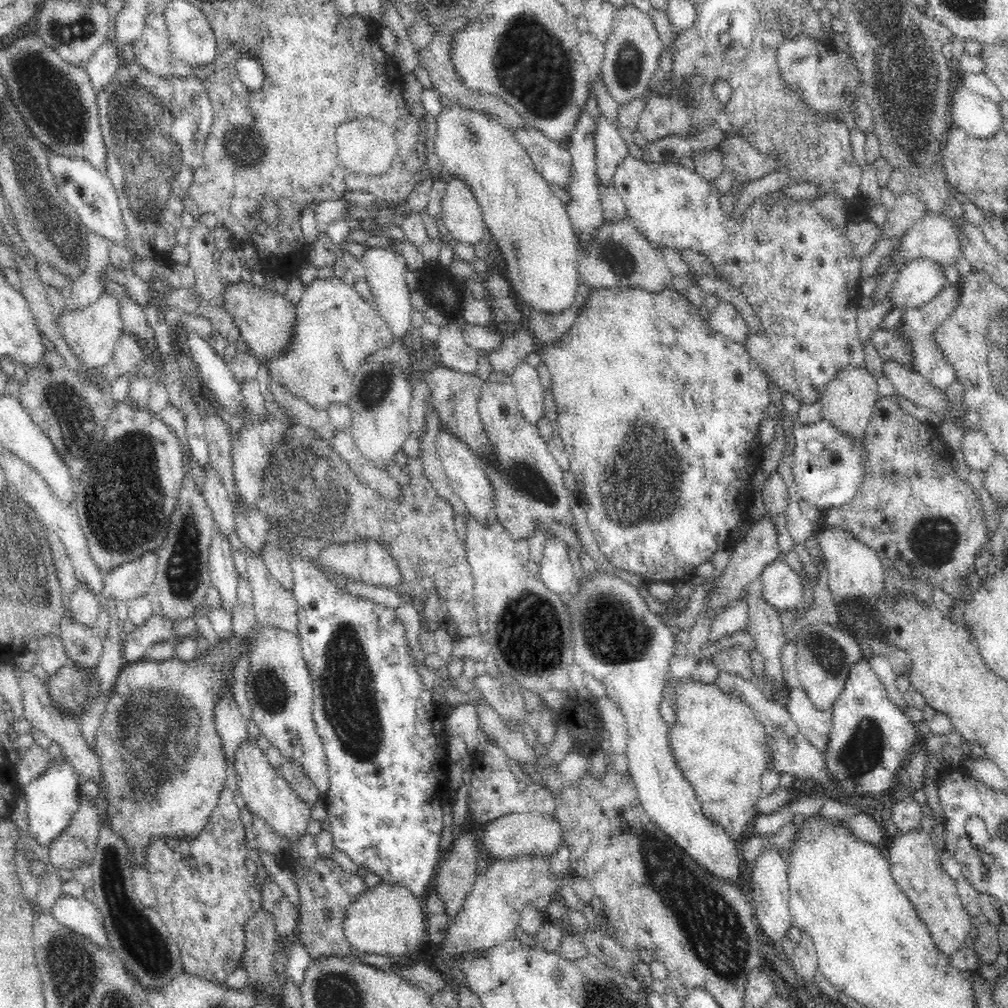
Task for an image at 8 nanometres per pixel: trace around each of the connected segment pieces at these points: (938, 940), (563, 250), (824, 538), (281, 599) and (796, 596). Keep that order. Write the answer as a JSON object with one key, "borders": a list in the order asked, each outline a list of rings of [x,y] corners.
{"borders":[[[[922,828],[914,829],[910,832],[900,832],[890,838],[887,843],[889,845],[888,863],[890,864],[891,874],[896,885],[904,890],[906,897],[916,906],[916,910],[919,910],[919,916],[922,916],[923,921],[928,925],[936,947],[942,952],[946,952],[947,956],[952,957],[956,955],[969,936],[969,930],[972,927],[970,922],[971,916],[967,914],[962,905],[956,882],[944,871],[941,865],[940,853],[936,851],[936,846],[932,844],[930,833]]],[[[452,101],[452,105],[448,106],[448,108],[442,108],[437,121],[435,121],[435,126],[436,138],[434,138],[434,153],[436,153],[436,157],[438,157],[438,162],[443,168],[445,175],[455,176],[456,179],[462,180],[462,182],[472,190],[473,196],[480,205],[487,234],[490,234],[491,238],[495,239],[498,248],[500,248],[500,252],[502,252],[502,258],[504,258],[504,264],[506,264],[506,277],[511,286],[514,286],[516,296],[518,296],[520,300],[524,300],[528,306],[540,312],[560,312],[574,305],[574,296],[576,296],[576,290],[578,290],[578,285],[581,283],[577,271],[578,236],[572,226],[571,216],[569,215],[567,207],[560,201],[560,198],[550,190],[548,180],[535,169],[535,164],[528,154],[527,148],[515,137],[515,132],[513,132],[514,128],[506,128],[506,126],[502,126],[502,124],[498,122],[498,118],[492,118],[492,116],[487,116],[484,112],[478,112],[478,110],[468,109],[467,106],[460,103],[456,104],[455,101]]],[[[832,525],[817,528],[814,536],[825,556],[829,589],[835,602],[852,600],[854,596],[870,597],[880,592],[885,568],[875,550],[858,540],[852,532]]],[[[246,550],[247,570],[253,588],[253,610],[260,625],[282,628],[299,636],[298,605],[292,592],[276,580],[263,557]]],[[[776,559],[762,570],[762,599],[778,612],[790,611],[800,602],[804,585],[801,576],[785,561]]]]}

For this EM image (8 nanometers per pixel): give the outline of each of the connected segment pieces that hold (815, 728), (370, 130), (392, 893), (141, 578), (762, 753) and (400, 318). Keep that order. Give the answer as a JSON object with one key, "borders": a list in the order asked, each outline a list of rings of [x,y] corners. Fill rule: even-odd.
{"borders":[[[[800,684],[789,688],[787,702],[787,722],[795,725],[808,742],[824,752],[828,744],[829,725],[832,724],[832,708],[816,708]]],[[[356,119],[337,128],[337,155],[341,164],[354,176],[379,176],[389,170],[396,157],[396,140],[392,131],[379,120]]],[[[381,883],[365,892],[348,908],[344,920],[344,933],[352,948],[367,954],[389,957],[414,958],[424,944],[424,932],[428,928],[425,913],[426,898],[418,897],[408,888],[398,884]]],[[[154,552],[121,564],[103,575],[100,602],[105,604],[110,598],[128,601],[132,598],[147,596],[156,578],[156,572],[157,560]]],[[[681,679],[676,681],[675,687],[675,699],[673,700],[676,707],[677,719],[674,724],[672,724],[671,728],[671,747],[676,759],[676,762],[679,764],[680,770],[684,773],[684,776],[687,777],[688,782],[692,783],[692,786],[695,788],[696,798],[701,802],[703,807],[704,816],[708,821],[712,821],[712,823],[716,824],[716,826],[722,827],[722,830],[728,833],[728,836],[731,839],[734,839],[736,842],[738,840],[744,839],[749,834],[748,827],[753,824],[753,820],[758,815],[758,808],[756,802],[758,802],[758,798],[764,796],[762,791],[764,791],[762,787],[762,782],[760,778],[762,778],[762,772],[766,770],[768,766],[768,751],[770,748],[767,744],[767,736],[765,733],[765,726],[759,721],[758,716],[755,712],[750,708],[750,705],[740,695],[726,695],[720,692],[720,689],[716,687],[716,683],[710,684],[696,684],[692,679]]],[[[390,245],[390,248],[369,247],[363,257],[365,278],[372,291],[373,304],[378,309],[381,317],[386,321],[394,337],[404,337],[406,330],[410,329],[410,315],[413,312],[411,303],[411,289],[406,274],[408,273],[401,251]]]]}

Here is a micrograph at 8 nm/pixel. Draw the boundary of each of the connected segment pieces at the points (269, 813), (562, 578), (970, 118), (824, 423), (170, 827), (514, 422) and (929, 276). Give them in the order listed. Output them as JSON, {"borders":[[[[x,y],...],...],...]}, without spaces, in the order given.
{"borders":[[[[249,738],[236,748],[233,762],[237,774],[238,792],[243,796],[249,811],[264,819],[277,835],[290,842],[304,836],[307,824],[311,821],[311,805],[293,791],[291,784],[282,776],[280,770],[274,770],[254,738]]],[[[557,537],[546,539],[542,550],[544,555],[539,564],[539,578],[554,592],[569,590],[576,582],[574,577],[574,566],[568,555],[568,545]]],[[[960,83],[953,94],[951,113],[952,126],[963,128],[970,136],[979,139],[989,139],[998,131],[1002,131],[1004,117],[1000,114],[1000,106],[988,100],[985,96],[972,92],[966,85]]],[[[828,418],[810,425],[796,422],[794,429],[794,466],[793,477],[801,500],[816,505],[820,510],[841,507],[849,503],[856,495],[858,487],[867,474],[868,444],[865,439],[855,440],[840,430]]],[[[232,635],[227,641],[219,640],[212,649],[203,652],[201,658],[194,658],[191,661],[182,661],[176,656],[167,661],[152,661],[143,659],[142,661],[124,664],[120,675],[112,686],[109,694],[108,702],[102,712],[102,717],[97,728],[97,737],[95,738],[94,751],[98,755],[101,762],[102,788],[106,794],[106,816],[108,826],[112,832],[120,835],[120,839],[124,841],[125,854],[129,858],[130,869],[141,868],[141,871],[148,872],[148,850],[151,850],[151,844],[156,839],[166,842],[168,839],[176,839],[176,842],[182,842],[195,839],[201,835],[203,828],[208,826],[210,815],[218,804],[220,793],[225,788],[226,778],[226,761],[223,744],[218,736],[214,724],[214,702],[216,702],[216,690],[218,690],[218,682],[220,680],[233,680],[232,671],[235,667],[235,660],[238,658],[242,650],[240,639],[236,635]]],[[[494,370],[488,380],[483,382],[478,413],[490,447],[488,454],[480,456],[480,460],[481,468],[484,469],[488,484],[492,488],[493,519],[502,523],[515,541],[528,540],[547,522],[560,523],[568,529],[576,525],[575,517],[570,510],[573,494],[562,481],[562,469],[550,455],[547,440],[540,435],[537,426],[526,421],[522,415],[510,375]]],[[[918,258],[906,262],[893,282],[892,302],[895,308],[912,308],[931,301],[950,284],[944,278],[942,264],[931,258]]]]}

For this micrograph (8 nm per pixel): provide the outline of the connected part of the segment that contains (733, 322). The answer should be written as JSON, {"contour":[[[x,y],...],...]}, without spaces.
{"contour":[[[718,300],[716,308],[710,311],[709,325],[714,332],[744,345],[748,336],[748,325],[742,314],[730,302]]]}

